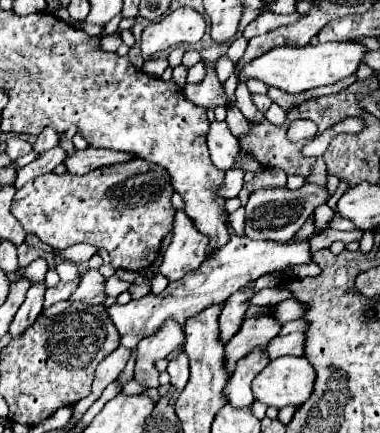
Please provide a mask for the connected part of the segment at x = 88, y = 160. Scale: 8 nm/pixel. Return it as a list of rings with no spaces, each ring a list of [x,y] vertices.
[[[88,145],[86,149],[74,149],[72,153],[66,153],[64,165],[66,165],[68,173],[84,175],[92,169],[114,165],[114,163],[124,163],[124,161],[130,161],[130,159],[132,159],[130,153],[120,153],[120,151]]]

